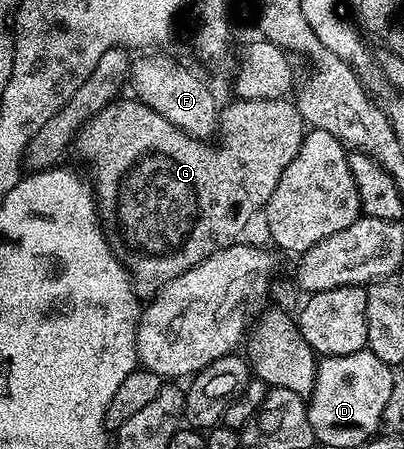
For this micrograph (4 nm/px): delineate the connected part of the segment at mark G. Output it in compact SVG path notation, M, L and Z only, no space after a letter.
M237 98L234 104L224 105L219 121L221 148L212 148L212 143L188 136L138 99L125 99L114 100L88 120L77 132L75 149L89 163L88 175L105 239L129 273L138 297L153 298L167 282L240 237L237 235L248 226L249 219L268 204L283 170L299 154L307 125L292 99Z

